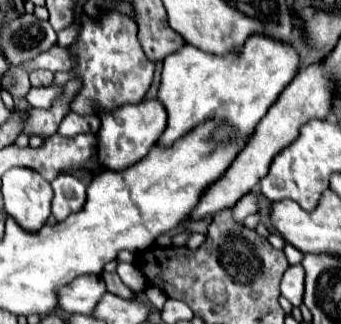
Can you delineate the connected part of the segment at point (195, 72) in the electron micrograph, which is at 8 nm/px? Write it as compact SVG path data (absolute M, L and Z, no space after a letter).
M252 35L240 55L226 57L184 45L184 49L164 59L156 99L168 113L168 125L156 145L170 147L176 139L190 133L204 121L220 123L220 129L214 131L212 139L220 139L222 143L228 143L228 137L238 139L252 135L268 107L294 79L298 65L300 57L290 43L278 43L276 39L266 39L264 35Z

